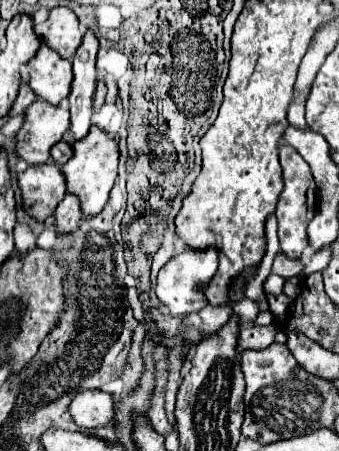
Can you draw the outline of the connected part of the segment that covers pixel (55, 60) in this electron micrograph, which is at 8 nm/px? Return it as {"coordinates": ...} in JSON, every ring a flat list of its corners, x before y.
{"coordinates":[[40,46,36,58,26,66,26,74,28,86,40,100,58,106,68,96,72,82,70,60,60,58,48,46]]}

